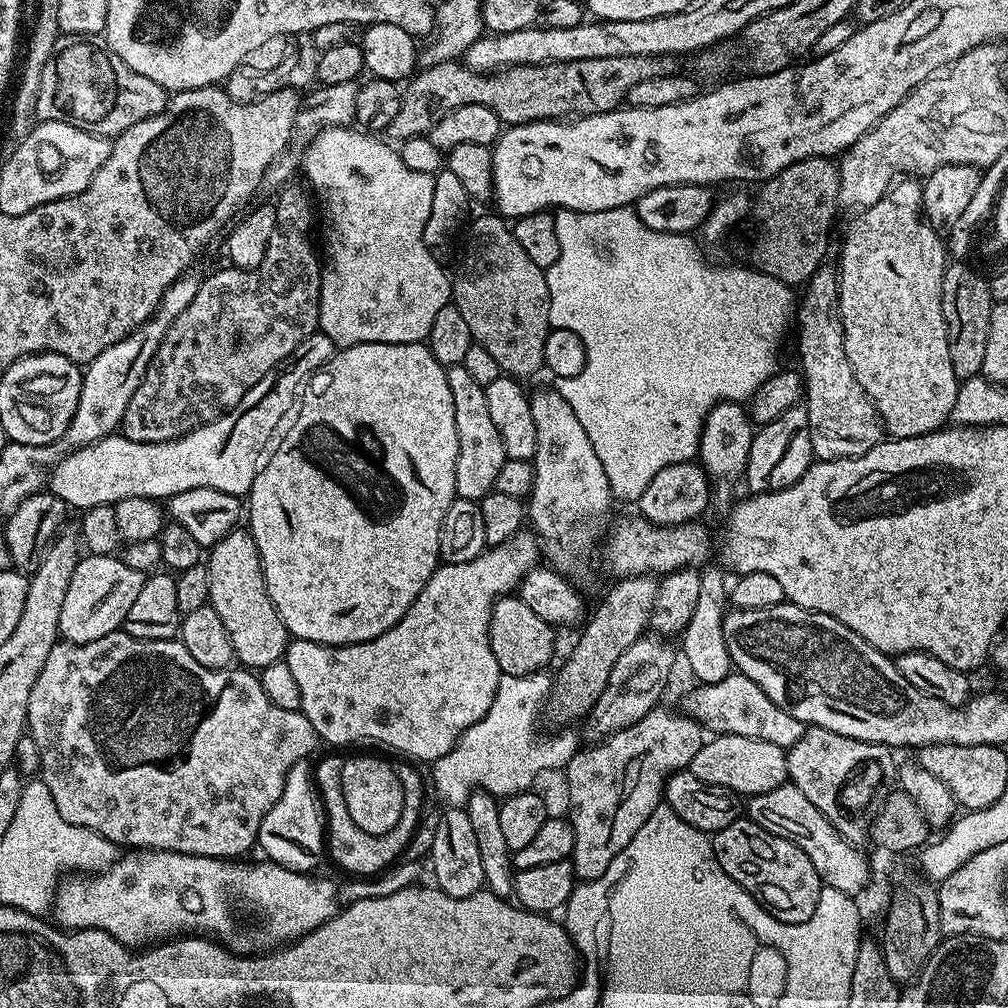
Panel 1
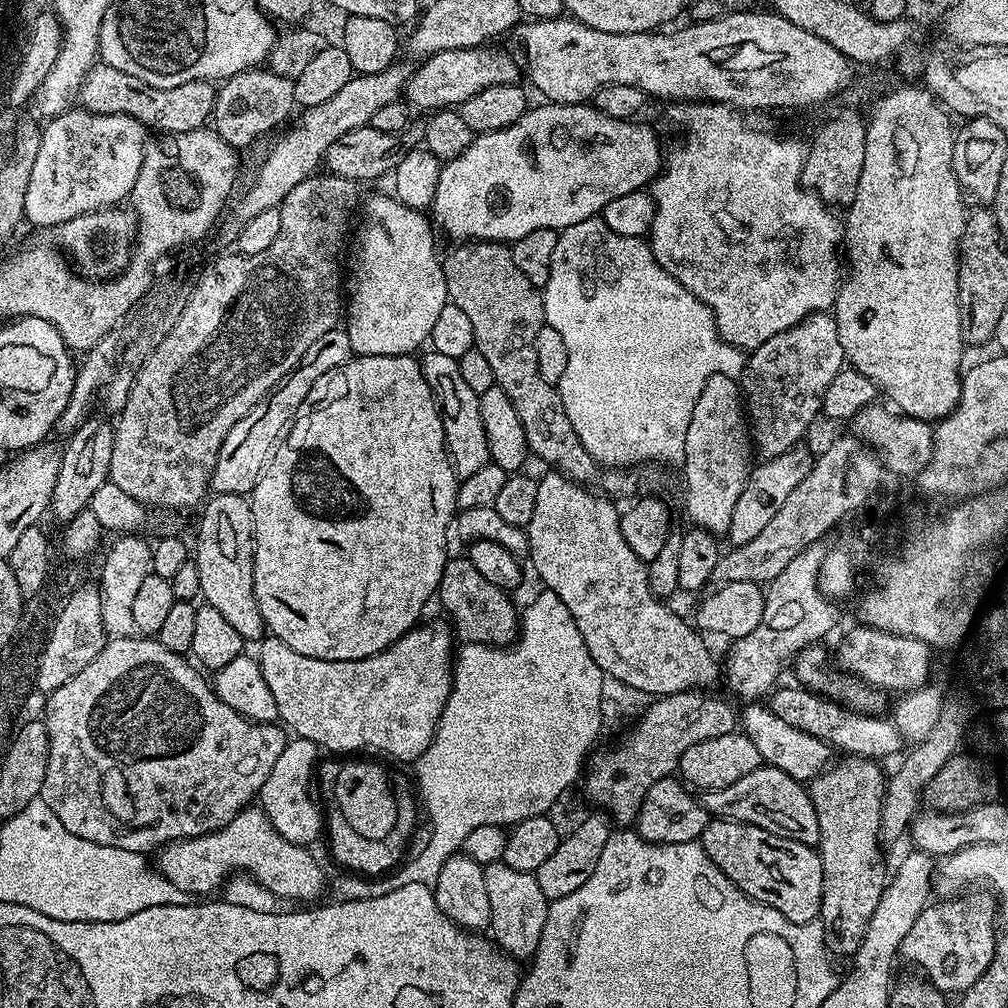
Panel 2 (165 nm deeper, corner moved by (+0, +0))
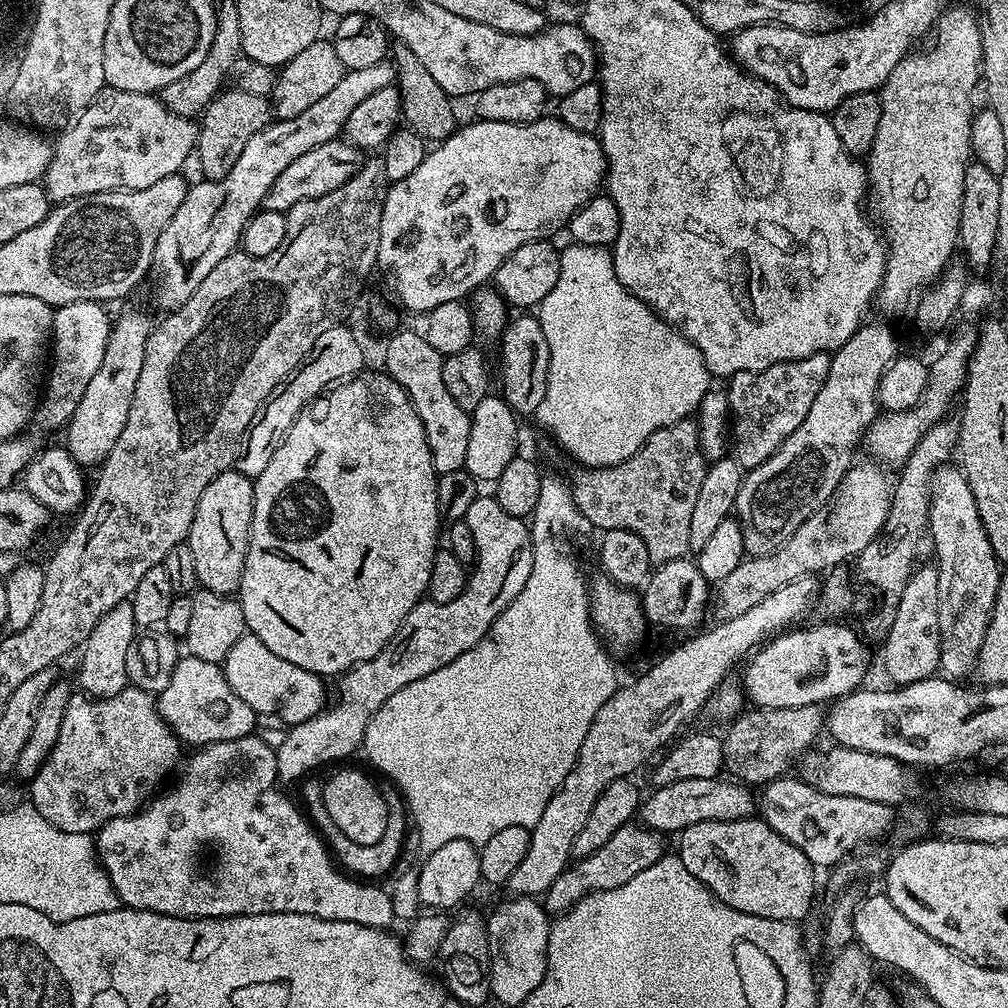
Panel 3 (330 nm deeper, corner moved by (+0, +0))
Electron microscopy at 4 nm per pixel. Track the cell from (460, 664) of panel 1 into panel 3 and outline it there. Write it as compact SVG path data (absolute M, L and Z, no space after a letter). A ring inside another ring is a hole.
M246 634L234 642L230 654L226 654L222 665L226 682L261 717L277 716L279 723L284 726L301 724L312 716L324 711L324 684L321 677L310 670L302 670L302 666L294 666L294 662L286 662L286 658L278 658L274 650L262 646L258 637Z

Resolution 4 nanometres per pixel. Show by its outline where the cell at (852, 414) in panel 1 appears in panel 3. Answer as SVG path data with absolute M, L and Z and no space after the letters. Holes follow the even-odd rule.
M947 463L933 473L931 498L928 532L936 547L934 563L938 570L940 672L947 679L960 682L976 667L982 638L994 610L1002 564L990 546L978 506L974 506L974 494L970 494L970 486L959 467Z

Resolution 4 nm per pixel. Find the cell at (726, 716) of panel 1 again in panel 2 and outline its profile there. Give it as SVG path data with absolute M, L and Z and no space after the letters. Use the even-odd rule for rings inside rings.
M803 686L795 687L777 687L770 696L772 712L778 714L778 718L782 718L782 722L787 722L789 726L826 742L833 750L841 748L841 753L850 756L881 758L894 755L902 747L900 731L892 725L891 719L880 714L856 712L852 708L845 708L843 704L837 704L835 700L809 692Z

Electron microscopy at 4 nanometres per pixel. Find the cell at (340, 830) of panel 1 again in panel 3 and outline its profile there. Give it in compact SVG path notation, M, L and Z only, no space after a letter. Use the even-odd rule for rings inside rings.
M305 779L302 784L305 804L303 807L306 809L311 823L318 829L319 835L326 841L327 847L330 849L331 855L338 861L339 867L345 873L356 878L380 878L376 876L384 875L387 877L399 858L405 836L406 801L401 796L399 788L388 786L383 789L384 801L388 807L386 834L382 834L382 838L378 842L374 842L370 846L362 846L358 842L350 842L350 838L346 838L346 834L342 834L342 830L338 830L338 826L334 826L330 814L326 814L323 783L319 779L317 781L312 779Z

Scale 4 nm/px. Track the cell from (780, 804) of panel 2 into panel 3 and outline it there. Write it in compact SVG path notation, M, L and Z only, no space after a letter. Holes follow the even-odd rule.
M686 778L675 780L673 784L661 784L651 789L653 792L643 797L638 809L638 820L645 828L653 828L661 834L679 834L685 828L707 820L747 820L757 811L758 800L749 785L739 783L731 778Z

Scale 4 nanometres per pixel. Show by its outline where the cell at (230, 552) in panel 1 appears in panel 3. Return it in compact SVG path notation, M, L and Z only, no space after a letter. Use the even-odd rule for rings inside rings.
M229 470L218 474L218 478L202 490L202 498L198 498L198 510L194 510L194 522L186 543L194 554L199 587L214 594L232 596L240 587L248 549L248 531L252 529L253 483L253 477Z

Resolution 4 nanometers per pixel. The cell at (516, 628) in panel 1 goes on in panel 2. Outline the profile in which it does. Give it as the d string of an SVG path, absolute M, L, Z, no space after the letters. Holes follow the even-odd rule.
M467 558L448 559L444 564L444 573L440 579L438 601L448 611L457 637L461 636L464 644L495 644L507 646L515 644L520 635L521 613L512 605L512 600L505 589L493 586L474 570Z

